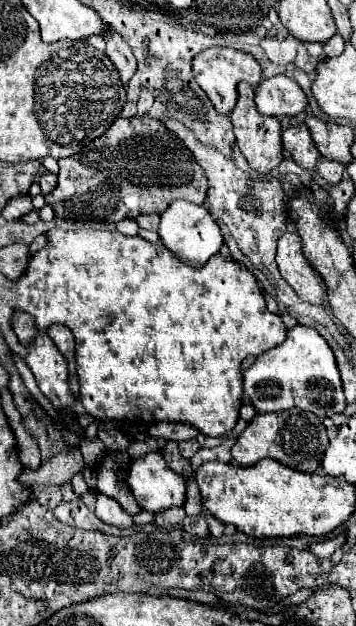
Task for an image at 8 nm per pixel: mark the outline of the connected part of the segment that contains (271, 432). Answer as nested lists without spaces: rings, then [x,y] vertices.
[[[294,407],[288,411],[258,413],[248,423],[248,427],[240,433],[236,445],[232,447],[232,459],[238,465],[246,467],[246,465],[254,465],[264,457],[270,457],[286,467],[310,473],[320,469],[320,461],[326,447],[328,447],[328,435],[322,419],[310,411],[302,411]]]

